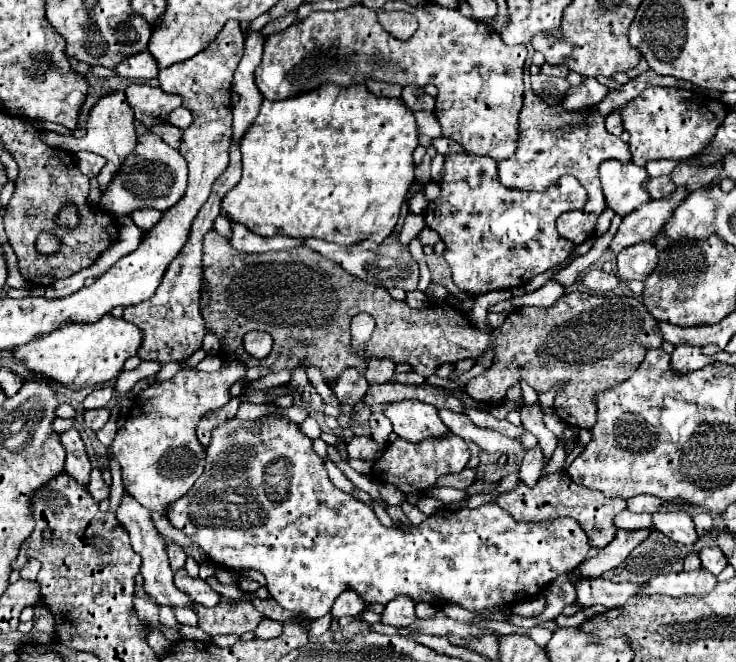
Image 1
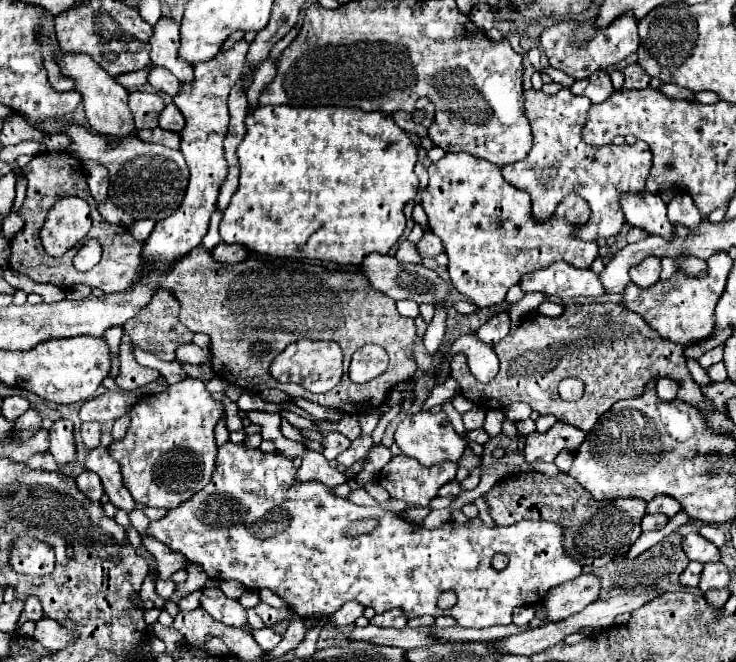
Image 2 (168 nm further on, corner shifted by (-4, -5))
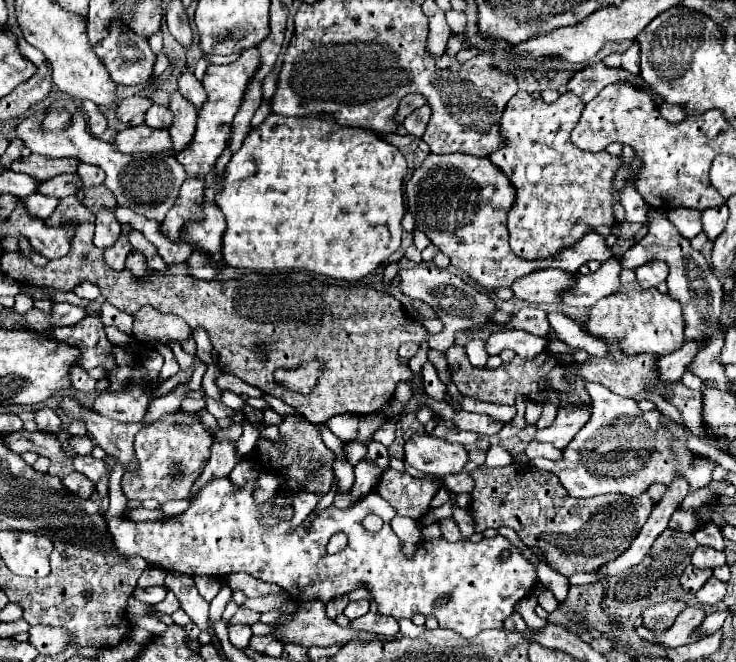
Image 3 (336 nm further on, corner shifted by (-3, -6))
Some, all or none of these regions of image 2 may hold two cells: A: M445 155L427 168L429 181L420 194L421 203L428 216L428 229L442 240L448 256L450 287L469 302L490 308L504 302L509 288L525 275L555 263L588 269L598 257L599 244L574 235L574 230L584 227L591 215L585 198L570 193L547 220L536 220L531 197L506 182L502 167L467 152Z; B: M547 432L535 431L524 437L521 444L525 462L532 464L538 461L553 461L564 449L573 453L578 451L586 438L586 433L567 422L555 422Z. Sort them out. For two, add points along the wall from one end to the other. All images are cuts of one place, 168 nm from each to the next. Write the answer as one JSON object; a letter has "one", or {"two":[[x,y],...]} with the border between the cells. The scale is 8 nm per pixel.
{"A":"one","B":"one"}

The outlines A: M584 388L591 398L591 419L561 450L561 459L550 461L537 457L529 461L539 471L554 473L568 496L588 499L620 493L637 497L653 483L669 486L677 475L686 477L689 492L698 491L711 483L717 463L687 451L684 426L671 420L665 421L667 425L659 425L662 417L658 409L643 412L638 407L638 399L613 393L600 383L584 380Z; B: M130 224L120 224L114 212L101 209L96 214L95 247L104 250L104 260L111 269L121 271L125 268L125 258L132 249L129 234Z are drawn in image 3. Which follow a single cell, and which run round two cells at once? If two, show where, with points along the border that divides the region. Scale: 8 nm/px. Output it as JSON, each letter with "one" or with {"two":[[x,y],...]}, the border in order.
{"A":"one","B":{"two":[[122,224],[118,238],[110,247],[104,250]]}}

